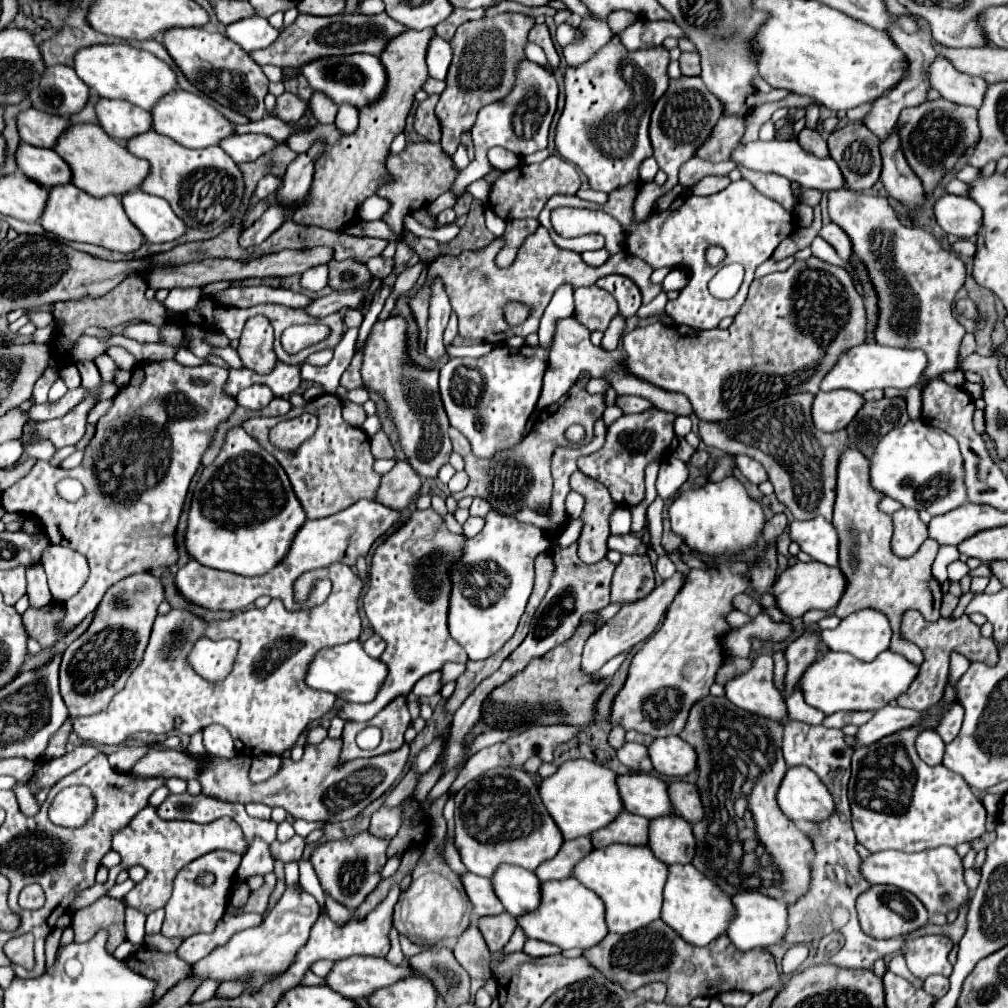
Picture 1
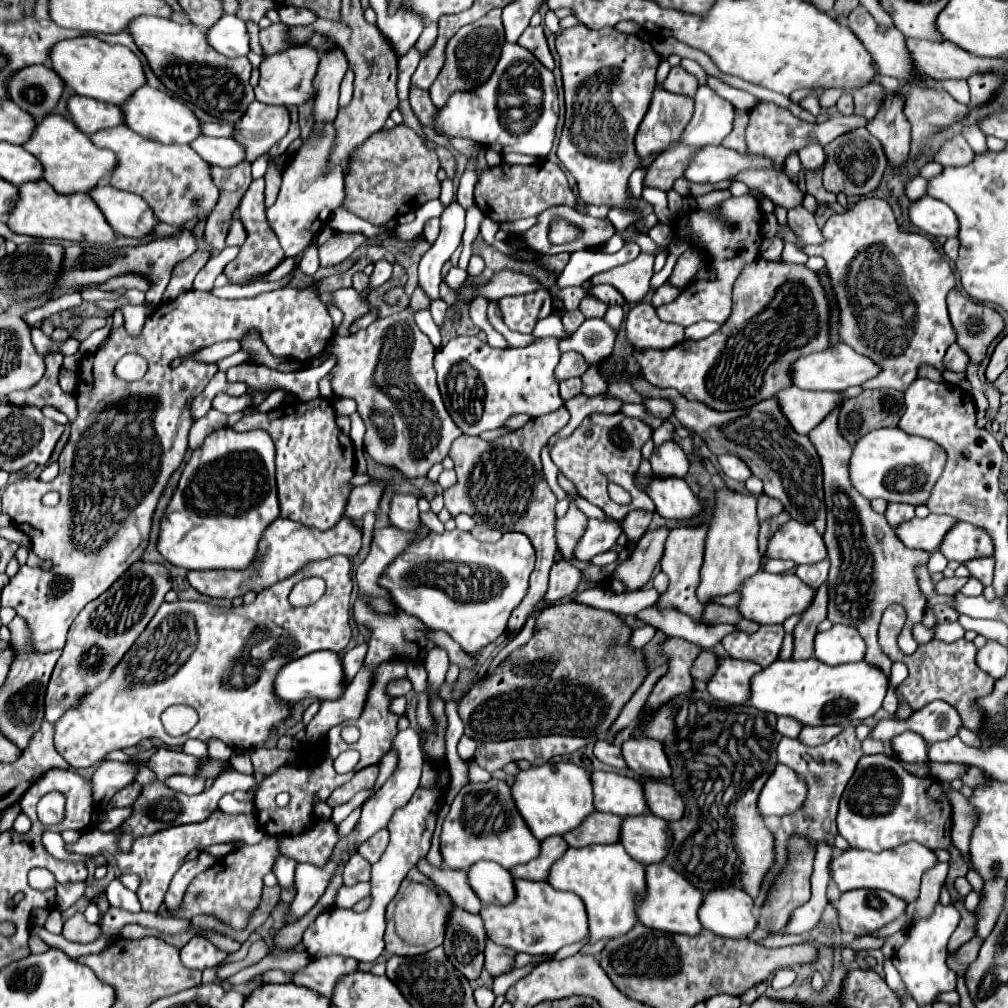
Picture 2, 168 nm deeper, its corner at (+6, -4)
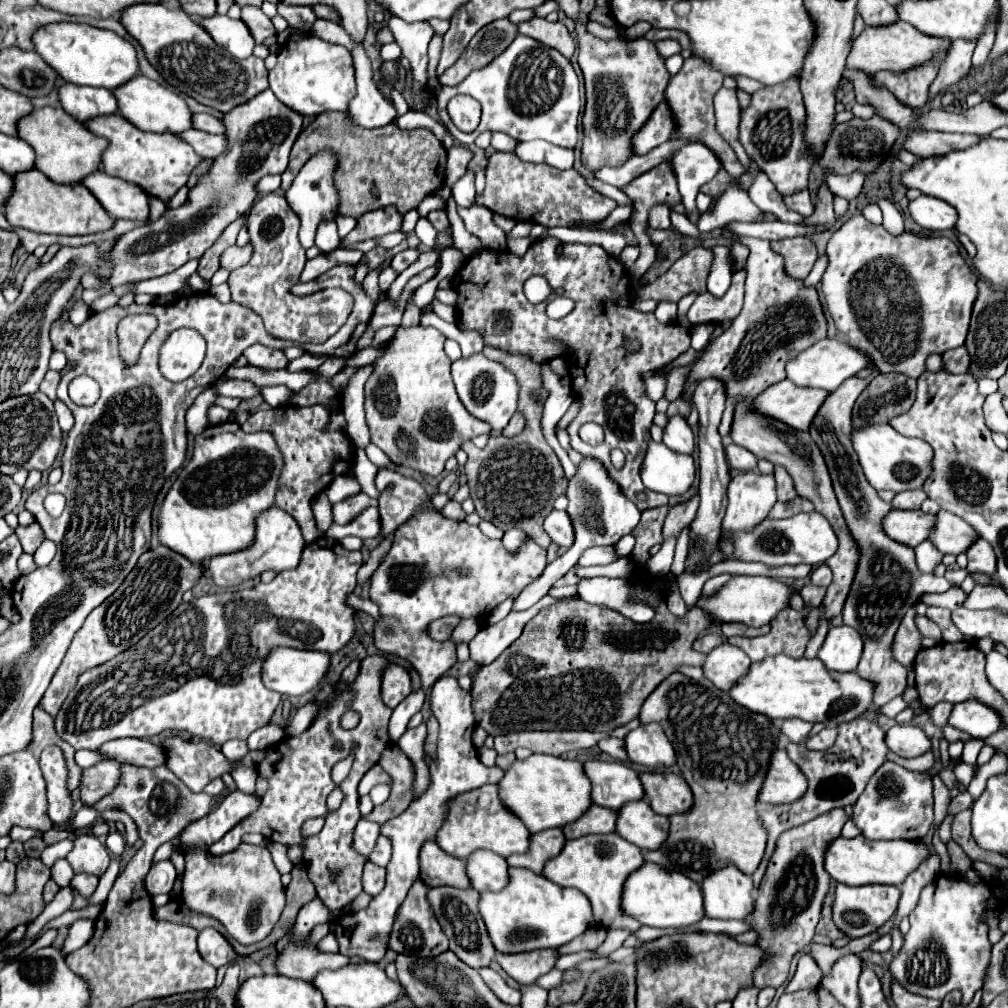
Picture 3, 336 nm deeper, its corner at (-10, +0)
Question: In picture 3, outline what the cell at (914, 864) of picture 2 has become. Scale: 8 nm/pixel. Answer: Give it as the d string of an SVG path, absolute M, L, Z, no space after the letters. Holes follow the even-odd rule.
M864 836L856 838L836 838L830 848L828 856L824 860L826 872L836 880L846 886L866 886L866 884L894 884L900 886L908 874L912 874L928 856L932 850L920 840L890 840L890 842L874 842Z

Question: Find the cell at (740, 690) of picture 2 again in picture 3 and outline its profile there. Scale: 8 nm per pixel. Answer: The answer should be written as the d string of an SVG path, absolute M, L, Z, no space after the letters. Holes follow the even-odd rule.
M724 642L708 654L704 662L704 676L716 684L716 688L728 692L744 674L748 674L750 664L752 662L740 648Z

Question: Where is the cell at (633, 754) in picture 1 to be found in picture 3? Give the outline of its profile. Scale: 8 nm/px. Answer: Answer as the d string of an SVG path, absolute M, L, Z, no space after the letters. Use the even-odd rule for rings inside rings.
M608 736L604 740L600 740L600 750L610 754L614 760L620 760L620 762L628 762L628 754L626 754L626 748L624 748L624 740L620 738L614 738L614 736Z

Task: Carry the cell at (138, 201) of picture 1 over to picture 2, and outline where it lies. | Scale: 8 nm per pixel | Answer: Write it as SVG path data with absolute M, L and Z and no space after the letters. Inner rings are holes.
M98 184L98 188L92 188L90 194L102 210L106 222L116 228L118 234L144 238L158 222L150 206L132 192L112 188L110 184Z

